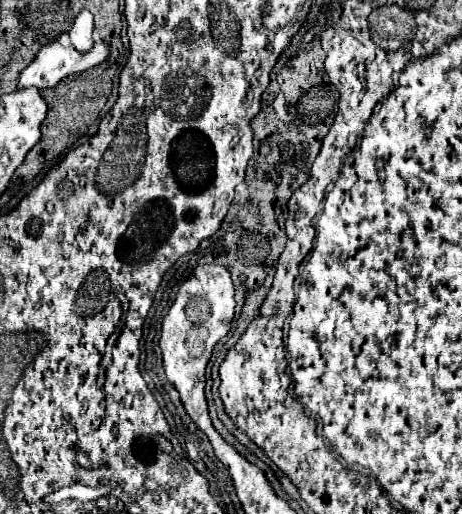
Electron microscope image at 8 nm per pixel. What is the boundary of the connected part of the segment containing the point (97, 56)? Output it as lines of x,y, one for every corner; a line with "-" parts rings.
97,41
89,53
77,53
71,45
47,43
39,49
35,59
19,73
17,87
37,87
47,89
55,87
61,79
73,73
87,71
99,63
103,63
109,55
109,47
103,41

